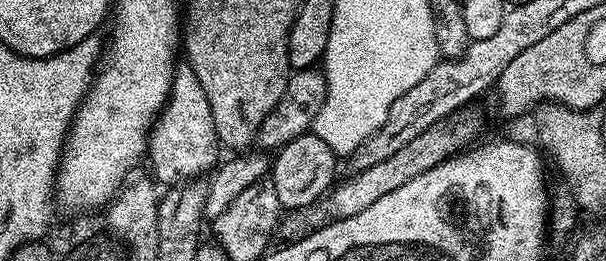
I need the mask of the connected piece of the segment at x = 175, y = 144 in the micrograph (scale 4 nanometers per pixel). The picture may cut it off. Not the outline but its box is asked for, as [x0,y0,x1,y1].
[146,62,218,186]

